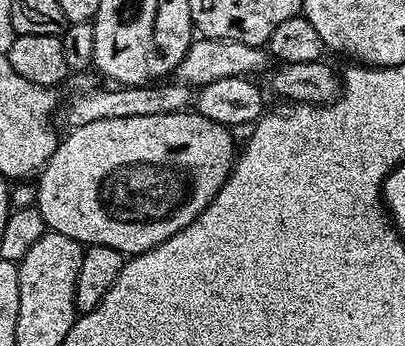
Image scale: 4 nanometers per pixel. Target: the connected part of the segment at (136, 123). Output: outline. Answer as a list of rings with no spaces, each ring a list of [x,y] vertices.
[[[180,112],[165,116],[125,116],[117,120],[97,120],[93,124],[76,126],[70,133],[71,135],[67,139],[64,137],[60,141],[59,146],[53,152],[53,156],[38,175],[40,178],[37,208],[43,217],[43,225],[48,231],[61,236],[69,236],[73,240],[83,243],[84,247],[108,246],[109,248],[117,248],[117,252],[121,252],[124,256],[149,252],[153,248],[157,248],[157,244],[169,240],[169,236],[181,232],[181,228],[193,224],[193,220],[197,220],[197,216],[201,216],[201,212],[205,212],[207,205],[215,199],[217,192],[225,184],[237,157],[237,142],[235,146],[235,138],[231,135],[234,133],[228,127],[217,124],[213,120],[194,112]]]

